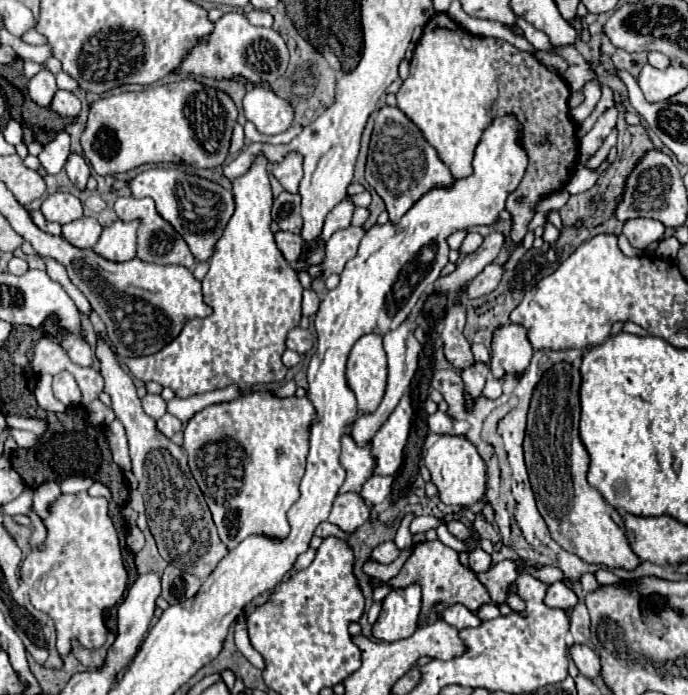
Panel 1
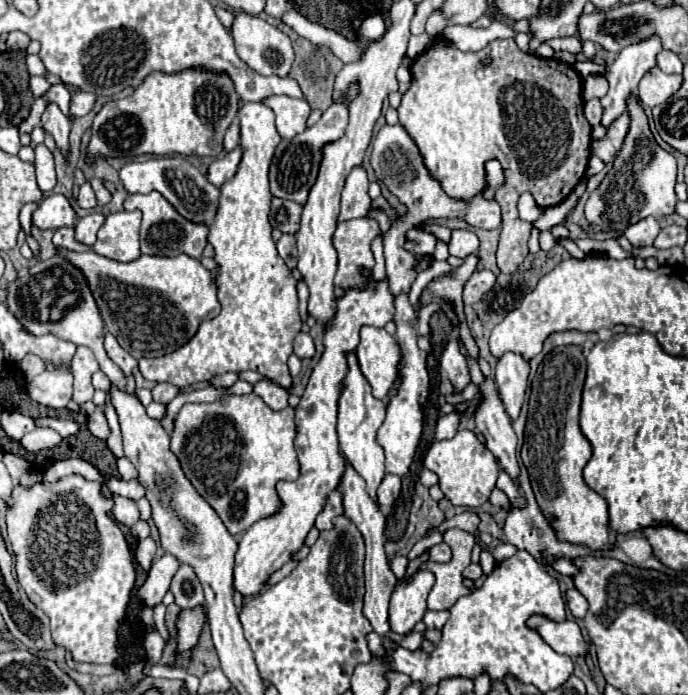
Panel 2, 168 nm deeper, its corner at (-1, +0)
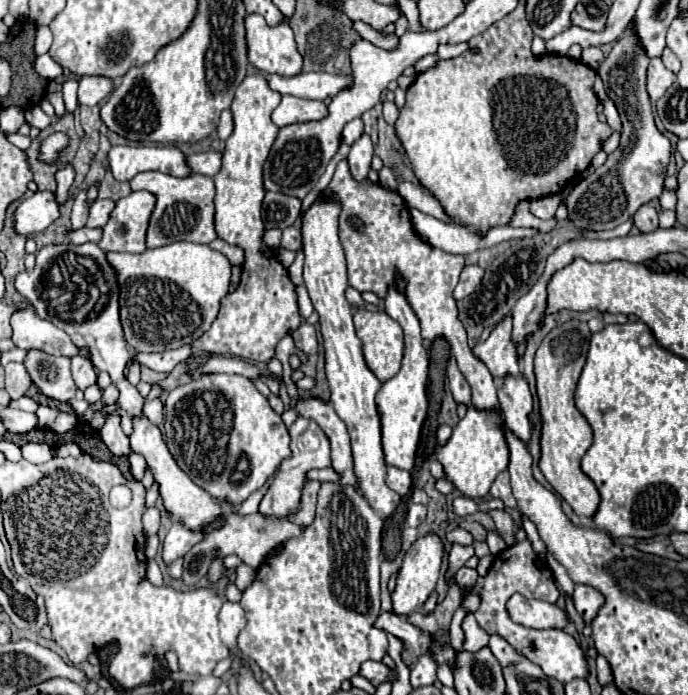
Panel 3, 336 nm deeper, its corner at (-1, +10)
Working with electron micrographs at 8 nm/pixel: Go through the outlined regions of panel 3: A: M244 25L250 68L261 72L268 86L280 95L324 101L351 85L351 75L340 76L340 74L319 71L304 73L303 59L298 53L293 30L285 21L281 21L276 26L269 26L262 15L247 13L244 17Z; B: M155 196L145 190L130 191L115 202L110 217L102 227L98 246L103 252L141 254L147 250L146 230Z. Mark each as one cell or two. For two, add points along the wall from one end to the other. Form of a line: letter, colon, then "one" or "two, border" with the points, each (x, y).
A: two, border (302, 71), (288, 76), (280, 73), (261, 72)
B: one

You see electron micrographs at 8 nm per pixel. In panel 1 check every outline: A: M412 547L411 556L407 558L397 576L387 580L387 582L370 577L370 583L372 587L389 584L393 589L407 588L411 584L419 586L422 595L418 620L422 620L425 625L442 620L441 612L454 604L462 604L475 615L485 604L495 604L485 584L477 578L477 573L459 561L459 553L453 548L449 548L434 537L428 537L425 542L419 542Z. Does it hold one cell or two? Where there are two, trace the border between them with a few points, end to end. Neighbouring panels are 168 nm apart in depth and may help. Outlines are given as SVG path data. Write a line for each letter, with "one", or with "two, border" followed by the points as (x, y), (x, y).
A: one

